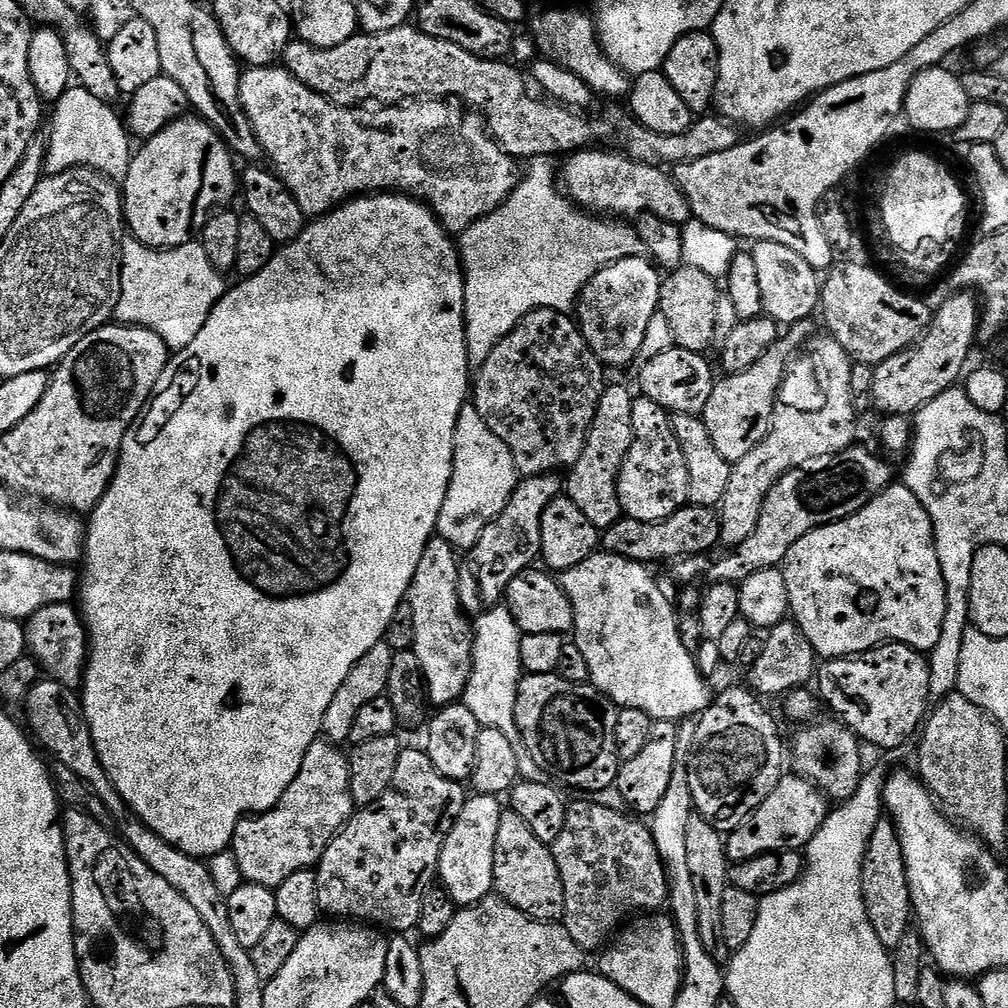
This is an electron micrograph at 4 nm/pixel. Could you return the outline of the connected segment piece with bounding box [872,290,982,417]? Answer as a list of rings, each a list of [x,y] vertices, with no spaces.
[[[960,290],[955,294],[940,309],[935,309],[928,331],[916,343],[875,365],[872,406],[877,413],[911,417],[938,398],[938,394],[953,387],[960,375],[960,379],[965,375],[964,363],[972,352],[972,343],[978,340],[982,308],[971,291]]]

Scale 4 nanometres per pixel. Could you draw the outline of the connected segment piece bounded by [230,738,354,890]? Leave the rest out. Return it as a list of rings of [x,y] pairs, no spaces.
[[[318,738],[306,750],[298,778],[286,786],[286,794],[282,794],[279,802],[268,812],[240,821],[232,835],[230,850],[238,858],[238,870],[242,870],[247,883],[274,890],[290,874],[315,869],[330,842],[352,819],[348,756],[340,751],[337,745]]]

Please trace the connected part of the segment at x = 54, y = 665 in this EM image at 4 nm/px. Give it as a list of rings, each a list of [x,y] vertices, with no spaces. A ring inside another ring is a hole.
[[[72,604],[42,606],[42,610],[38,610],[33,616],[28,617],[26,631],[28,652],[41,669],[62,686],[73,690],[79,689],[84,682],[90,651],[89,631],[85,628],[79,611]]]

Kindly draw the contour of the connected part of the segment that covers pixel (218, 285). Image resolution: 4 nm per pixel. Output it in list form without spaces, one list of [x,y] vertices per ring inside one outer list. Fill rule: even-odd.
[[[128,238],[120,249],[122,290],[115,319],[121,324],[154,330],[173,353],[178,353],[206,326],[206,318],[225,294],[225,277],[206,258],[199,242],[189,242],[177,248],[148,248],[141,240]]]

